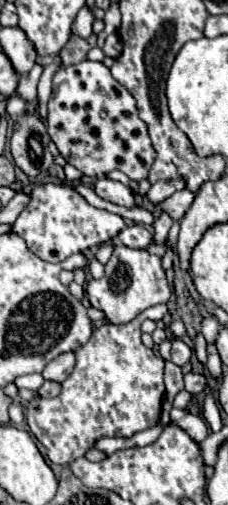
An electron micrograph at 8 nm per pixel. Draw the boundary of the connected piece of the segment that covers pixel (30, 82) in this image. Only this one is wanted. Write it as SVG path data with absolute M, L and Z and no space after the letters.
M35 65L31 71L29 71L29 75L25 77L21 77L19 79L19 87L17 87L17 95L21 95L25 101L33 101L35 97L37 97L37 81L39 81L39 77L41 77L41 73L43 73L43 65Z

